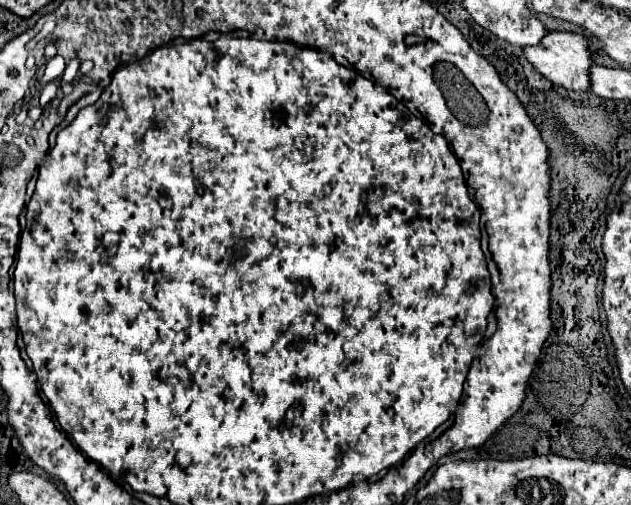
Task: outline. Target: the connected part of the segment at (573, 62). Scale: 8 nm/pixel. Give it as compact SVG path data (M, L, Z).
M548 32L540 44L524 48L526 60L548 80L560 84L568 90L588 90L588 68L592 66L592 58L588 54L588 42L582 34L572 32Z

